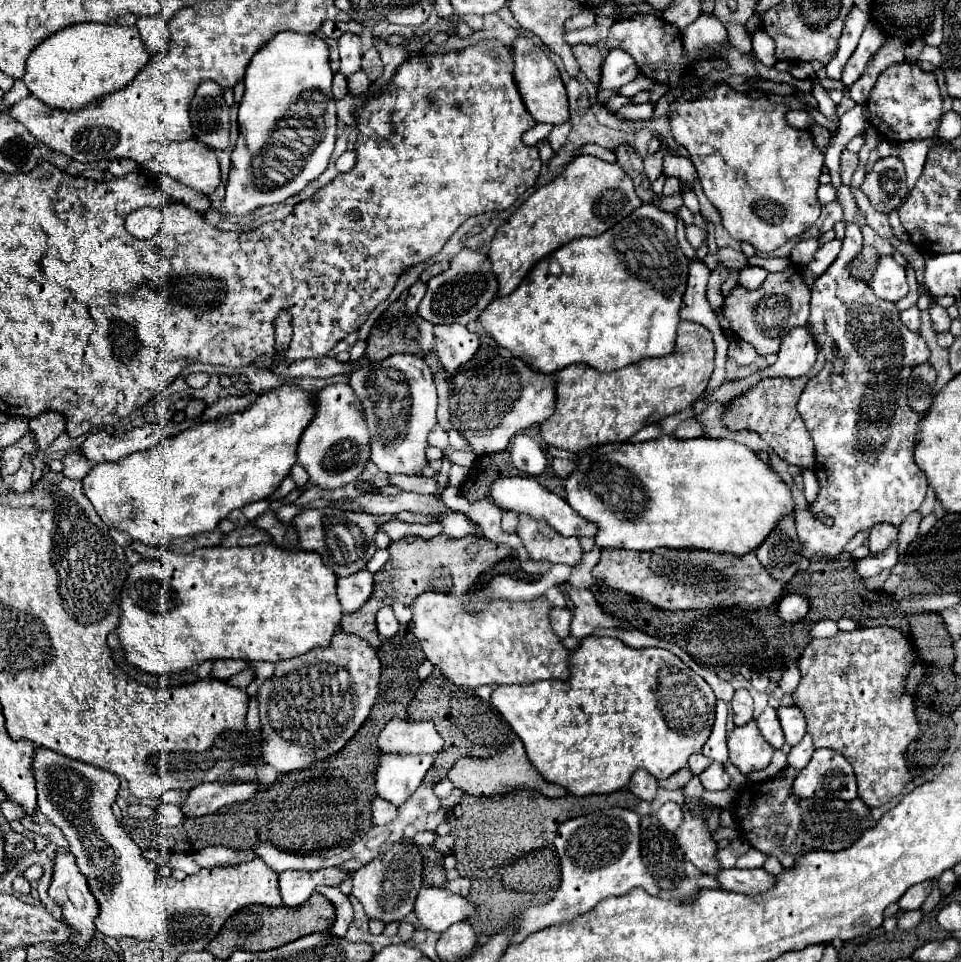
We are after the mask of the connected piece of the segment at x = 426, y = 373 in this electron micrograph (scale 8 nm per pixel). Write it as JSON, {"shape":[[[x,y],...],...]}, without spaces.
{"shape":[[[409,353],[391,355],[349,375],[351,389],[363,401],[371,431],[371,461],[385,473],[419,475],[427,463],[427,435],[437,425],[437,391],[427,363]]]}

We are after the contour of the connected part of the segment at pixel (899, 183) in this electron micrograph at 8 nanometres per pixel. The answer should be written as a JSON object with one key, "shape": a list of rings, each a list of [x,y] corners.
{"shape":[[[899,157],[879,159],[865,175],[861,191],[867,195],[873,209],[879,213],[899,209],[907,197],[903,161]]]}

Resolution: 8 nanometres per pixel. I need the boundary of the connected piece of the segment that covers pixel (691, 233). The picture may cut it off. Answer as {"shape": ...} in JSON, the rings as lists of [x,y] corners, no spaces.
{"shape":[[[687,225],[685,237],[687,237],[687,241],[691,243],[691,247],[693,247],[693,249],[699,249],[699,247],[701,247],[701,243],[705,241],[707,233],[705,233],[703,229],[699,229],[697,225]]]}

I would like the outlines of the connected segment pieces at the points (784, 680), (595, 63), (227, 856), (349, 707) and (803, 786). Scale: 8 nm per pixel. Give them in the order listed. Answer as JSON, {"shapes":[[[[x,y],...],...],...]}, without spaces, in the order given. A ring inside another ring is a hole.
{"shapes":[[[[789,665],[783,675],[781,675],[781,681],[779,681],[779,687],[783,689],[783,693],[793,693],[799,685],[799,679],[801,679],[801,673],[797,669],[797,665]]],[[[579,43],[573,47],[573,55],[581,67],[581,71],[587,75],[587,79],[597,85],[599,83],[599,67],[603,63],[603,55],[597,49],[597,45],[585,45]]],[[[205,847],[193,855],[199,867],[217,867],[217,865],[237,865],[241,861],[255,859],[255,853],[239,853],[227,847]]],[[[339,629],[327,649],[313,649],[297,659],[281,661],[277,663],[277,669],[289,669],[289,675],[269,677],[259,691],[263,761],[275,767],[279,773],[311,769],[317,761],[329,759],[331,755],[339,753],[369,717],[371,707],[375,705],[375,699],[379,695],[379,683],[381,683],[379,657],[375,649],[367,645],[367,641],[351,633],[343,633]]],[[[817,749],[811,763],[799,771],[793,793],[797,797],[829,797],[851,801],[857,797],[857,781],[849,761],[831,749]]]]}

